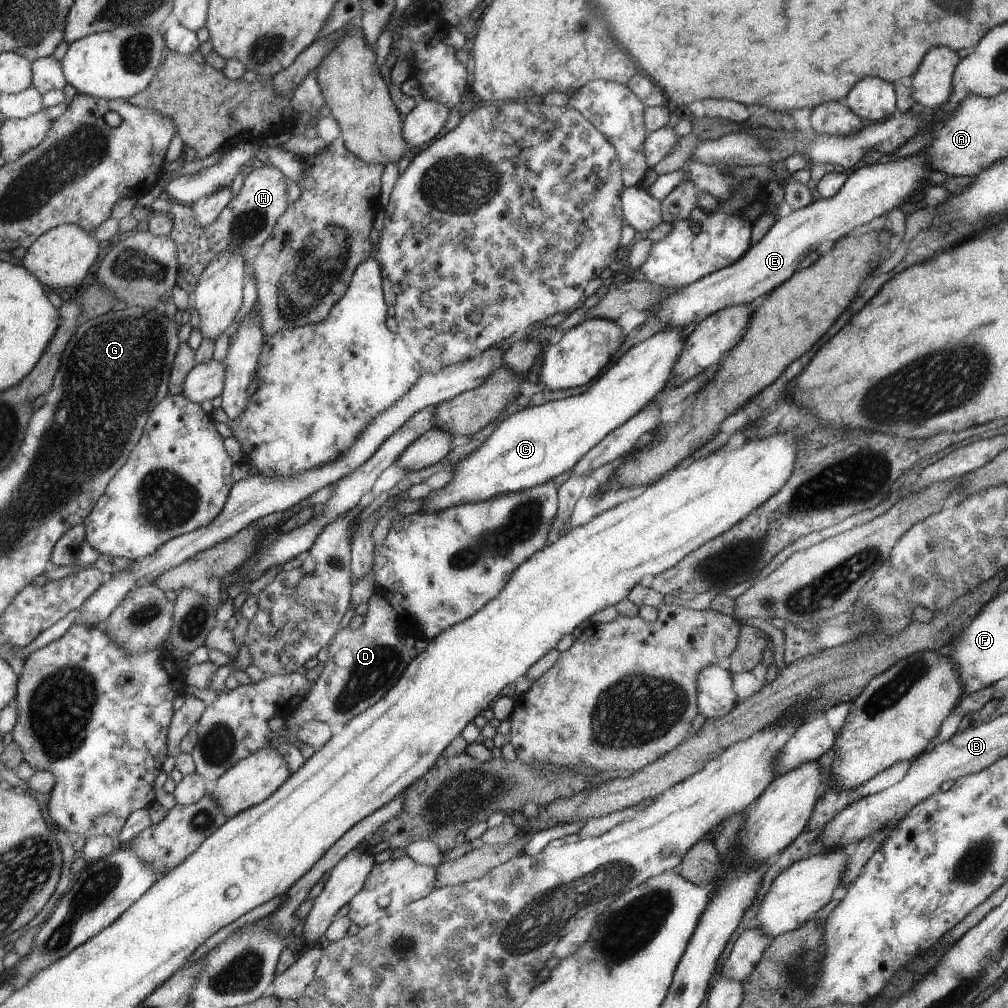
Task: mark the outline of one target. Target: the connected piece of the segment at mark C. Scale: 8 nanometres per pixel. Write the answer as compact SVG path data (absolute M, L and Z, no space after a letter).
M667 327L633 345L581 394L518 409L504 418L484 441L454 463L449 483L436 494L429 494L421 511L440 511L463 503L484 501L498 494L525 490L572 468L592 446L666 388L675 361L685 345L682 329Z

